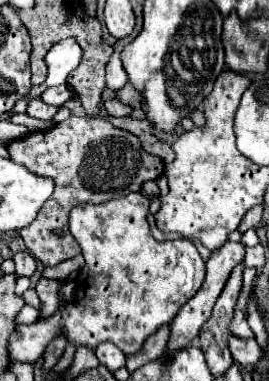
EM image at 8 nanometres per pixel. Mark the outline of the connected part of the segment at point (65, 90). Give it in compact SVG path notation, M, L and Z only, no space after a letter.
M65 83L65 85L61 85L61 87L51 87L51 89L47 89L47 91L41 95L41 99L43 99L45 103L49 103L49 105L61 107L61 105L63 105L65 101L69 101L73 95L75 95L75 91Z

